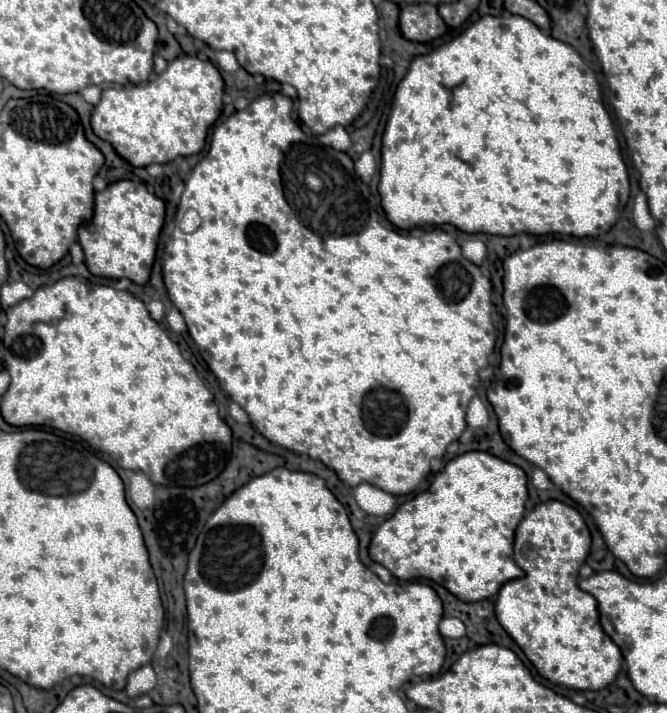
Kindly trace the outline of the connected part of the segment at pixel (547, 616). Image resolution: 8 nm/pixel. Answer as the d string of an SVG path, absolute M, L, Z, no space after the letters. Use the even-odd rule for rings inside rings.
M547 500L533 508L517 526L515 562L527 568L525 578L507 582L495 602L495 614L507 634L521 646L537 672L575 690L601 690L621 670L621 648L599 624L597 600L579 588L579 568L591 548L591 534L583 516L569 504Z

